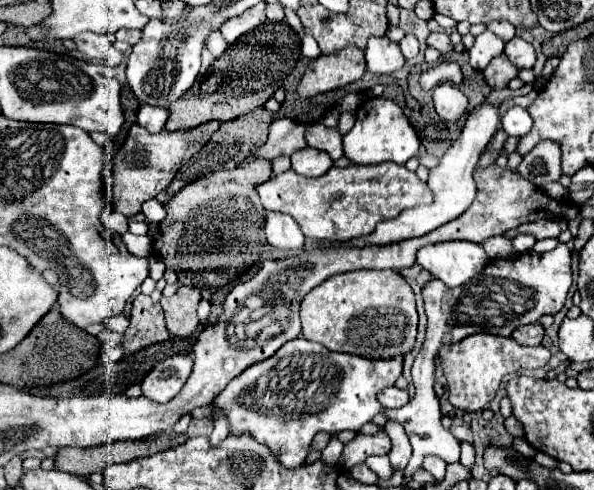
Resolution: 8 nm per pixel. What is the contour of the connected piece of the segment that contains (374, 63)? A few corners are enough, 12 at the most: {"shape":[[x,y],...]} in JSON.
{"shape":[[369,38],[367,70],[393,74],[405,64],[399,44]]}

